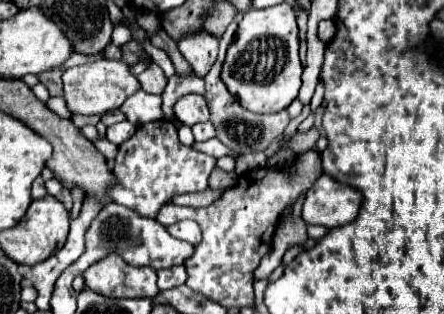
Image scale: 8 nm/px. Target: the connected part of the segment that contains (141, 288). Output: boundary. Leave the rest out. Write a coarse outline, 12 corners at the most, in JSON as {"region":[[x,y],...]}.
{"region":[[105,257],[85,285],[105,297],[155,297],[157,273]]}

